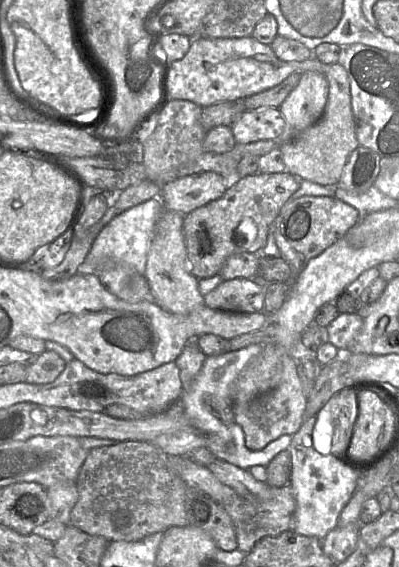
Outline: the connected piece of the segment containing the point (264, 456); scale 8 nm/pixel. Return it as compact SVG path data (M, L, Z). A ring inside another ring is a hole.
M203 413L198 417L189 419L192 426L199 432L207 436L207 446L218 460L226 461L241 469L249 469L252 466L268 466L273 458L281 451L288 450L292 435L282 435L276 440L270 442L261 450L250 450L245 444L245 435L238 424L224 423L215 413Z

